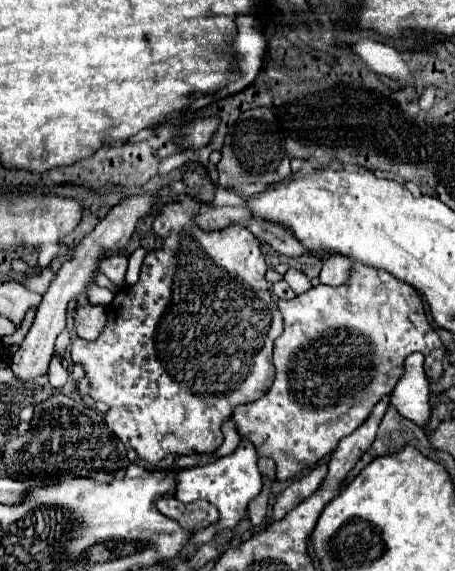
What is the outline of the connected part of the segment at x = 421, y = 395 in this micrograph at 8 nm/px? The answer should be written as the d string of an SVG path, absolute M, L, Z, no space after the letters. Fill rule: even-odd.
M419 352L412 353L406 358L404 376L397 382L390 400L390 404L394 404L402 416L406 416L422 428L426 428L430 418L430 390L424 372L424 359Z

